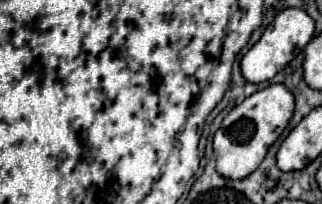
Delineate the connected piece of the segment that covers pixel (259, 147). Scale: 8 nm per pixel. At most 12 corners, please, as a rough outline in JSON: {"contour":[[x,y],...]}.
{"contour":[[271,84],[213,140],[217,172],[247,178],[287,128],[293,94]]}

